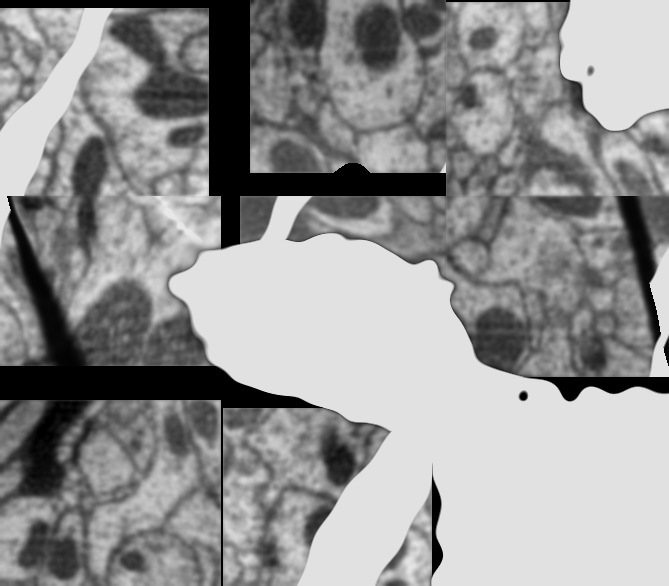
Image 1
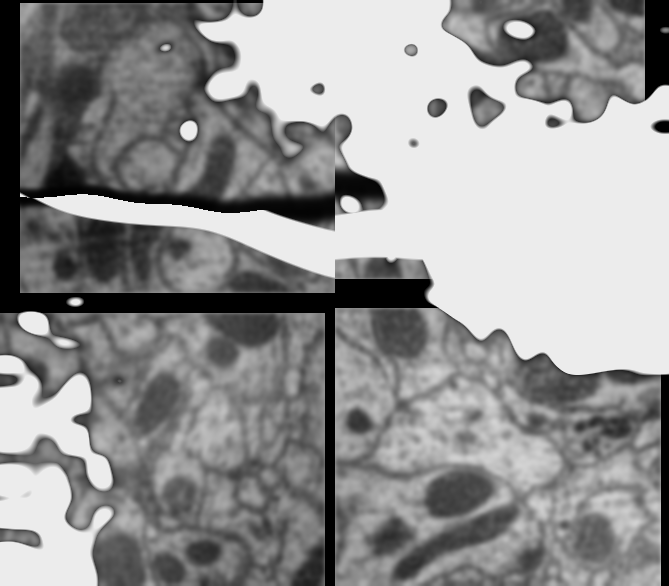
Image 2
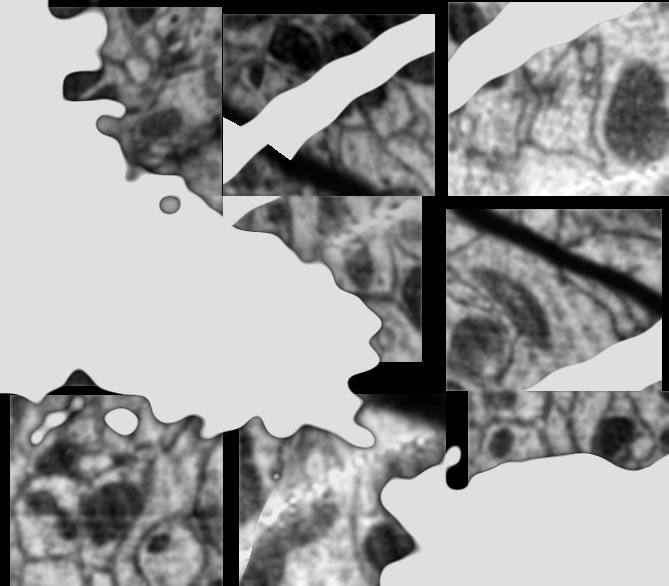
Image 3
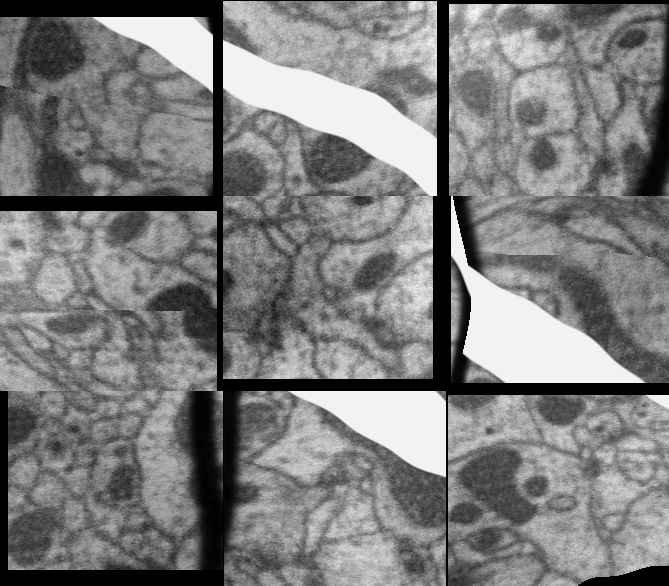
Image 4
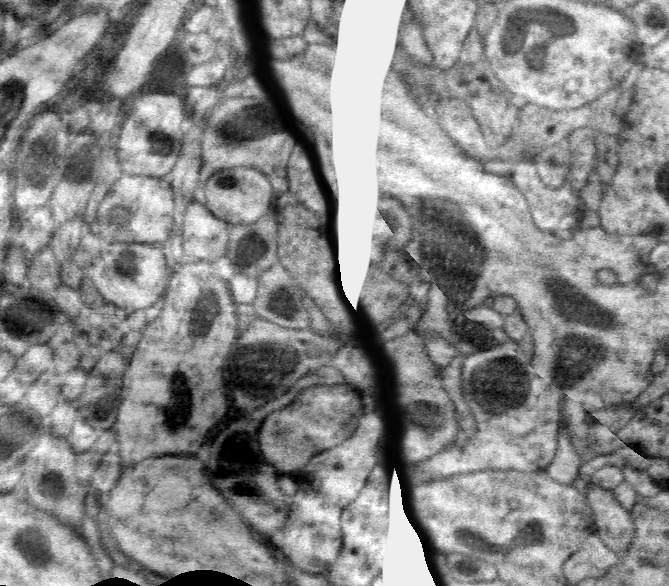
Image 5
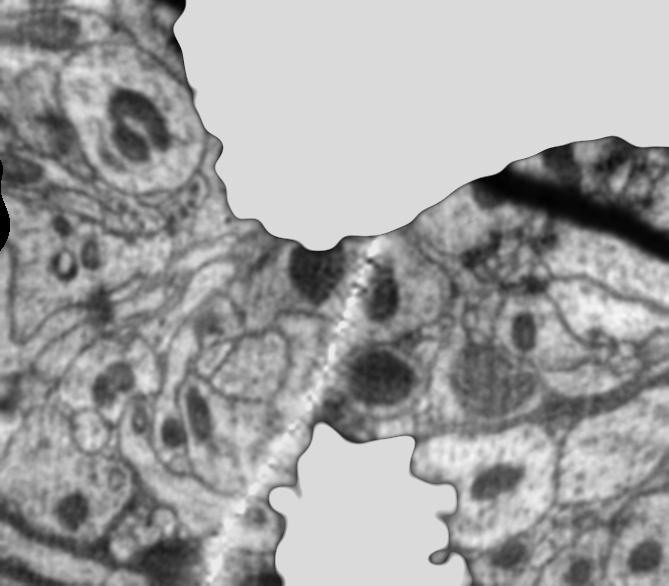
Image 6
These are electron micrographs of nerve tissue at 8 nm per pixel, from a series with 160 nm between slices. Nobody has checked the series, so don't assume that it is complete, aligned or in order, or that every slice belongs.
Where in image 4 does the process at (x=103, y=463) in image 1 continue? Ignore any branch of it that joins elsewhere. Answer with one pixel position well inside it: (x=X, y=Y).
(x=393, y=96)

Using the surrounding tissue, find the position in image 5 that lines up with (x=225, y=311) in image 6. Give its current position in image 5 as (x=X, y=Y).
(x=312, y=125)

